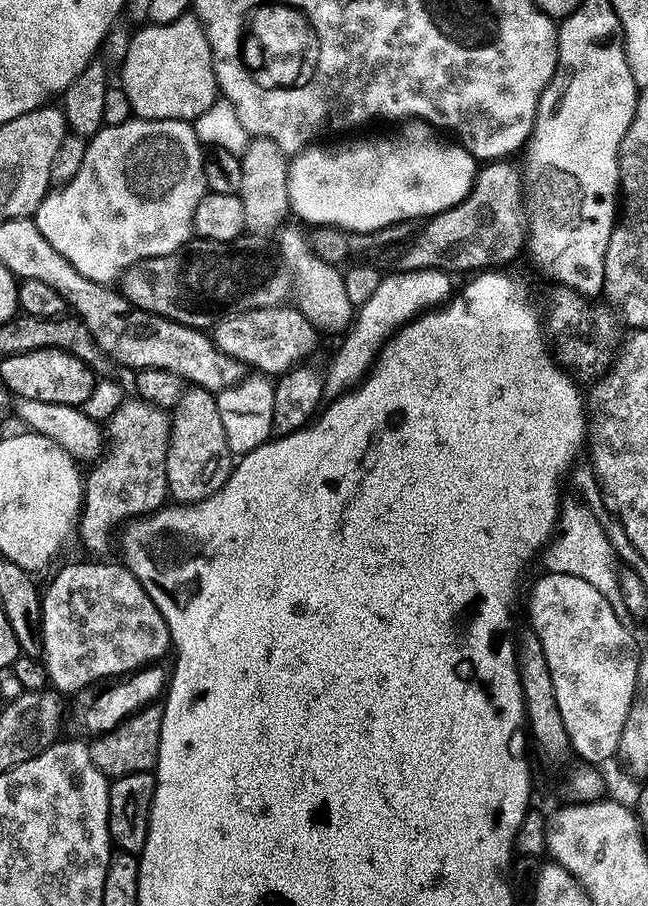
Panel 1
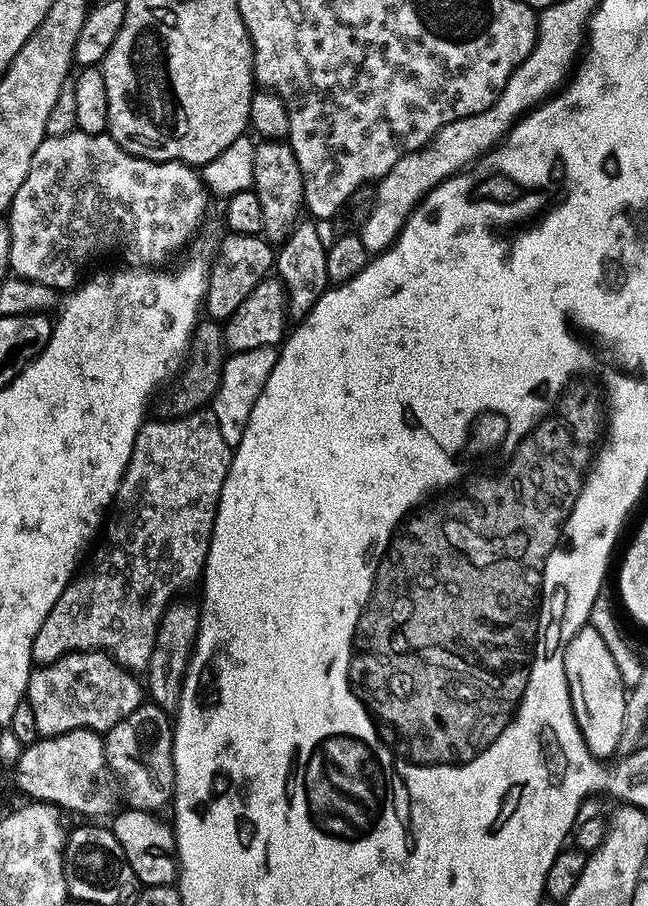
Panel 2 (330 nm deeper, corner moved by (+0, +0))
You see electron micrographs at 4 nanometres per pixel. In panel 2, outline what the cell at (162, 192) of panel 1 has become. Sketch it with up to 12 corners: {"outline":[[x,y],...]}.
{"outline":[[107,134],[45,136],[10,269],[60,290],[104,248],[164,262],[201,173]]}

